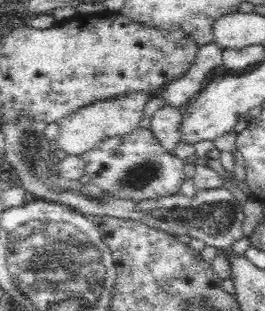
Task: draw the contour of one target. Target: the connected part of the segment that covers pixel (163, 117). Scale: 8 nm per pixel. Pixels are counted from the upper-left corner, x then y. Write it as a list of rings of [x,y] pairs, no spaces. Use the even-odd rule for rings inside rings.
[[[165,105],[152,115],[150,130],[163,149],[171,154],[174,154],[175,145],[180,142],[178,127],[182,112],[183,110],[180,108]]]

